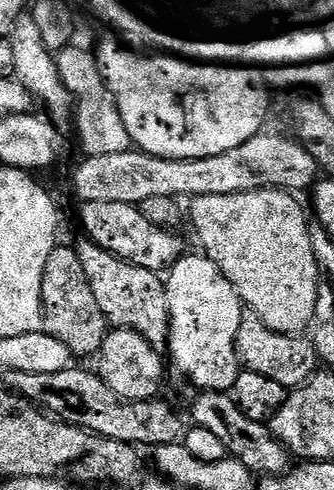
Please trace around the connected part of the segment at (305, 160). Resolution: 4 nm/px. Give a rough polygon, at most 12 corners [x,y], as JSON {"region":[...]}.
{"region":[[262,131],[210,159],[85,156],[82,203],[311,190],[314,158]]}

